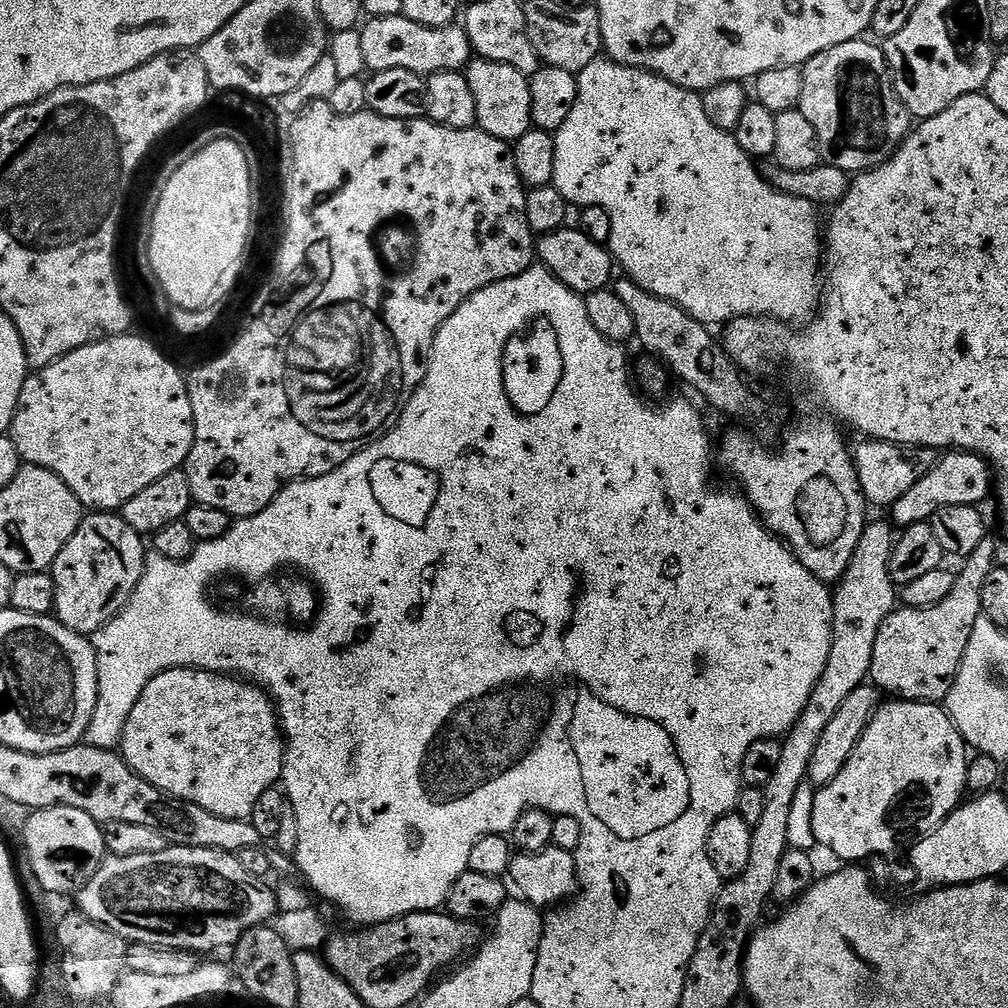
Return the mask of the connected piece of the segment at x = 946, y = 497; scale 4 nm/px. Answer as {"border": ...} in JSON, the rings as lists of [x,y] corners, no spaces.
{"border":[[[952,450],[947,454],[941,455],[936,463],[921,476],[920,480],[914,482],[914,486],[910,486],[910,490],[906,490],[906,494],[902,494],[902,498],[898,498],[898,502],[892,505],[890,509],[890,520],[891,523],[896,526],[922,524],[931,521],[932,515],[940,508],[945,508],[946,506],[980,506],[983,505],[982,502],[987,498],[988,491],[990,491],[991,488],[993,491],[994,472],[984,457],[977,456],[974,452]]]}

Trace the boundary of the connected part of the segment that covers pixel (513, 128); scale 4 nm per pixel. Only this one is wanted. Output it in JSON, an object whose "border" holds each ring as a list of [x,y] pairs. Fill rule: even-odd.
{"border":[[[473,59],[466,69],[470,82],[470,91],[474,94],[474,103],[478,106],[476,123],[482,131],[499,140],[515,142],[522,138],[533,127],[530,110],[529,77],[493,60]]]}

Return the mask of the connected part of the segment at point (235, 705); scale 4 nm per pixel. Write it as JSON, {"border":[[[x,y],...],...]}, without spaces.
{"border":[[[195,666],[167,668],[142,690],[118,745],[123,758],[140,776],[169,792],[194,802],[218,816],[247,817],[262,790],[281,783],[284,775],[284,733],[272,697],[259,683],[241,682],[235,675],[206,672]]]}

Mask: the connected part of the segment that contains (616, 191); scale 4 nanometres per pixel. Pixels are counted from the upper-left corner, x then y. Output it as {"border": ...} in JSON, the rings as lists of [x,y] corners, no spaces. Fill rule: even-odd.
{"border":[[[598,58],[590,62],[590,66],[583,68],[578,73],[578,98],[574,102],[574,110],[570,110],[570,118],[566,118],[566,122],[562,122],[562,126],[554,133],[556,145],[552,184],[562,194],[562,198],[568,200],[569,205],[580,208],[602,206],[606,214],[610,214],[607,247],[615,263],[624,267],[623,275],[642,286],[642,290],[652,296],[674,302],[679,308],[689,312],[699,324],[724,326],[739,316],[763,316],[787,324],[795,323],[794,320],[811,321],[822,304],[823,239],[822,220],[818,218],[819,209],[808,200],[779,192],[767,179],[763,180],[756,169],[757,161],[747,156],[742,146],[738,146],[735,135],[710,122],[703,109],[701,93],[675,86],[652,88],[652,83],[657,83],[657,80],[656,73],[647,72],[645,68],[631,68],[607,58]]]}

